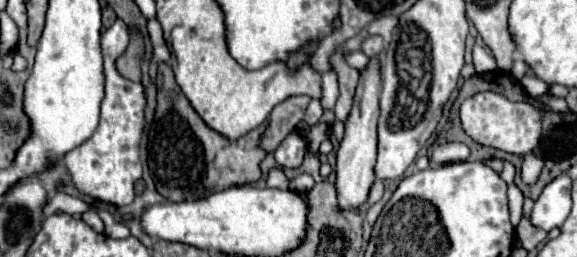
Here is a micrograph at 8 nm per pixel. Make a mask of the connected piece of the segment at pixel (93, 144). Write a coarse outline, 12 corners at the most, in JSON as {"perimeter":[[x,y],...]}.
{"perimeter":[[123,20],[101,34],[105,98],[89,140],[63,156],[73,186],[131,204],[143,176],[145,88],[123,78]]}

